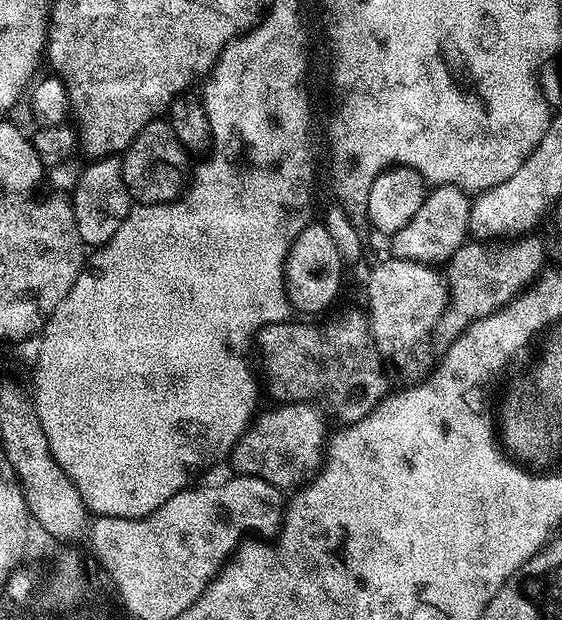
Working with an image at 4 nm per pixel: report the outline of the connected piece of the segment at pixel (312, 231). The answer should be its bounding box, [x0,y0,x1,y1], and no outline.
[285,222,343,312]

